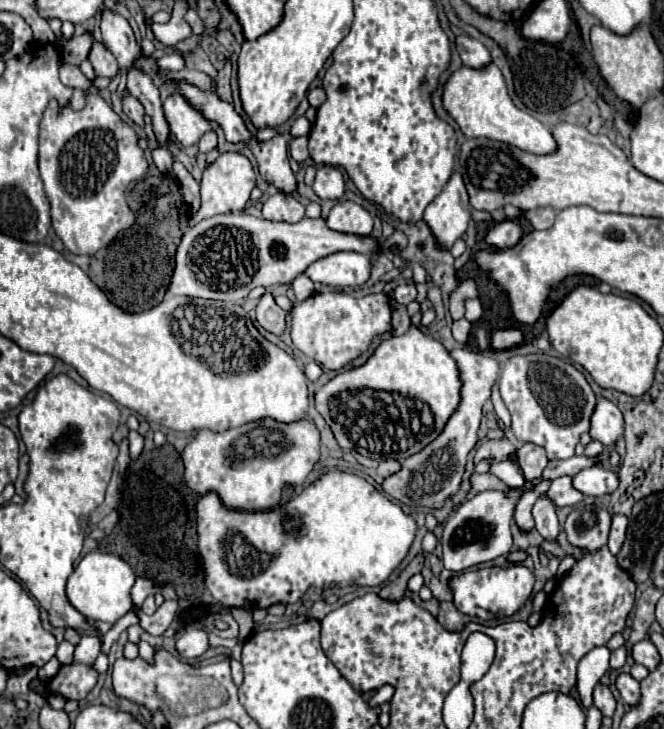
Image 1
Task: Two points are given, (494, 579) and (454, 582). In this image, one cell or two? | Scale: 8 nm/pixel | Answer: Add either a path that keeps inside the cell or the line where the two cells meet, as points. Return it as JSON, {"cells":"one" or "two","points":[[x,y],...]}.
{"cells":"one","points":[[494,585],[476,590]]}

